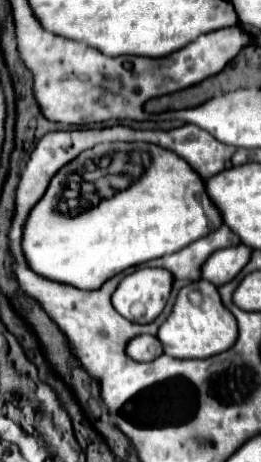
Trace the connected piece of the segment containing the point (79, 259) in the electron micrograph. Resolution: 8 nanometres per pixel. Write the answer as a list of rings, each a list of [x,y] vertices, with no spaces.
[[[141,141],[99,143],[93,149],[83,151],[51,179],[47,193],[31,209],[27,219],[23,251],[35,273],[89,291],[99,289],[107,279],[129,267],[175,253],[221,225],[221,213],[209,199],[205,181],[175,151]]]

